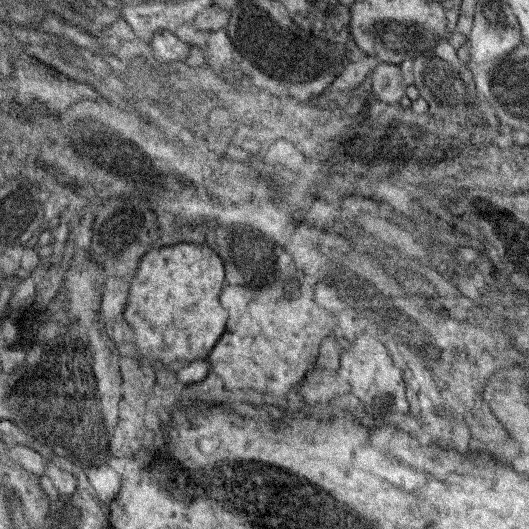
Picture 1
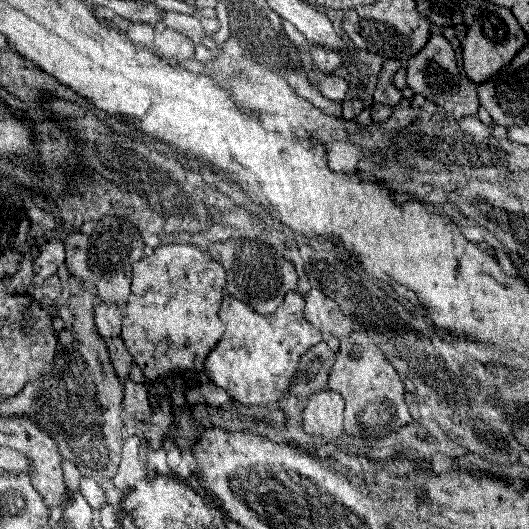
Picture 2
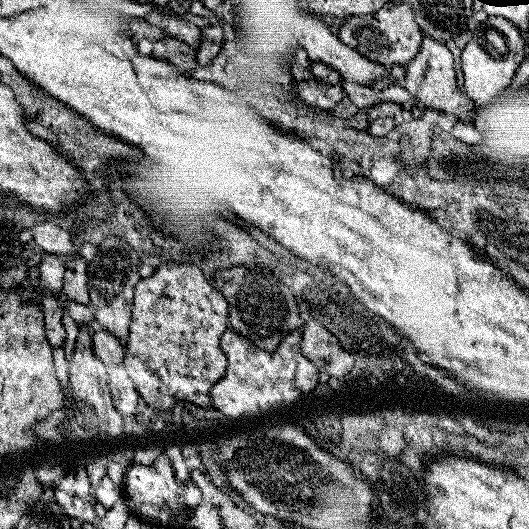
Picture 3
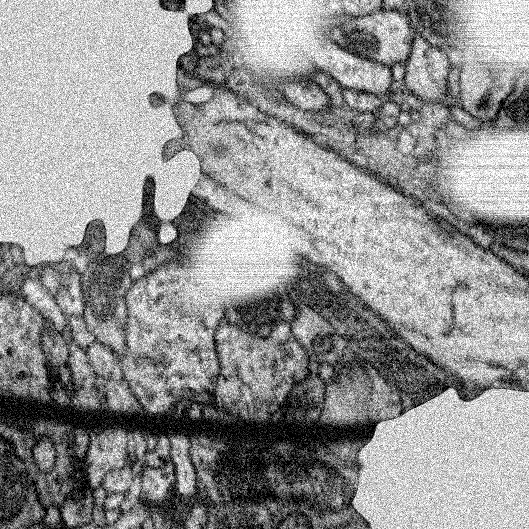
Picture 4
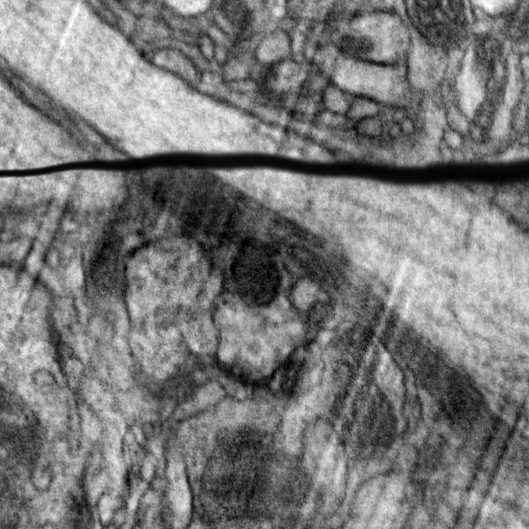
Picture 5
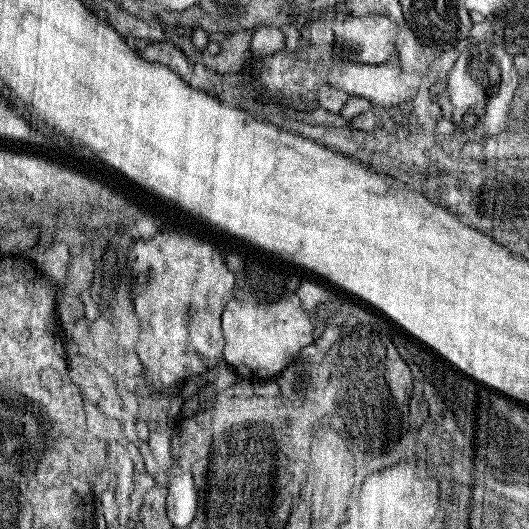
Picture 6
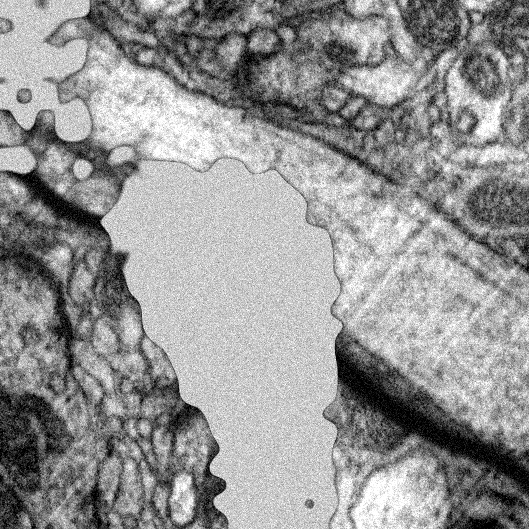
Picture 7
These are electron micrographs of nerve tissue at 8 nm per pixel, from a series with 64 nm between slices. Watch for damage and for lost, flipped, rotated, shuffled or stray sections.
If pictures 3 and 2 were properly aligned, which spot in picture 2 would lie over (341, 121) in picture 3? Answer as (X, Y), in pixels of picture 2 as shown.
(340, 111)

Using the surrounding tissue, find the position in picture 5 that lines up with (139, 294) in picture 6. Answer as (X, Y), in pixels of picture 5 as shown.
(130, 299)

